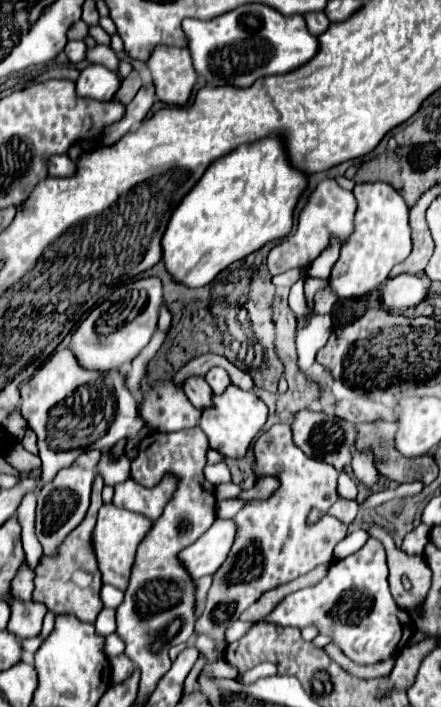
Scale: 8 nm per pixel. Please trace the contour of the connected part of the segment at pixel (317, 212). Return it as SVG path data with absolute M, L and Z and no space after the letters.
M324 179L318 183L318 187L310 193L308 203L298 215L296 231L284 237L278 245L274 245L268 253L268 269L272 275L284 273L288 269L308 269L310 263L326 249L330 235L336 235L340 239L346 239L352 233L352 219L356 211L356 199L350 191L338 187L334 179Z

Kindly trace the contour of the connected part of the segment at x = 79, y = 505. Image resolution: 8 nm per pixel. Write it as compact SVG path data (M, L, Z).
M86 449L86 453L80 453L80 457L70 467L60 469L52 479L52 483L40 491L36 507L36 535L44 547L44 553L52 553L64 541L66 533L70 533L74 527L82 523L90 505L90 489L96 477L98 457L100 451Z

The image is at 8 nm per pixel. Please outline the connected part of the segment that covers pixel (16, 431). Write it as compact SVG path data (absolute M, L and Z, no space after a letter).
M18 411L8 417L8 421L6 421L6 431L12 433L12 439L16 439L16 443L22 441L24 431L26 431L26 421L22 421L22 415L20 415Z

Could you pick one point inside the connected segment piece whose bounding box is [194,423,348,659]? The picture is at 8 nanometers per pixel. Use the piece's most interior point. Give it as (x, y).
(273, 545)

